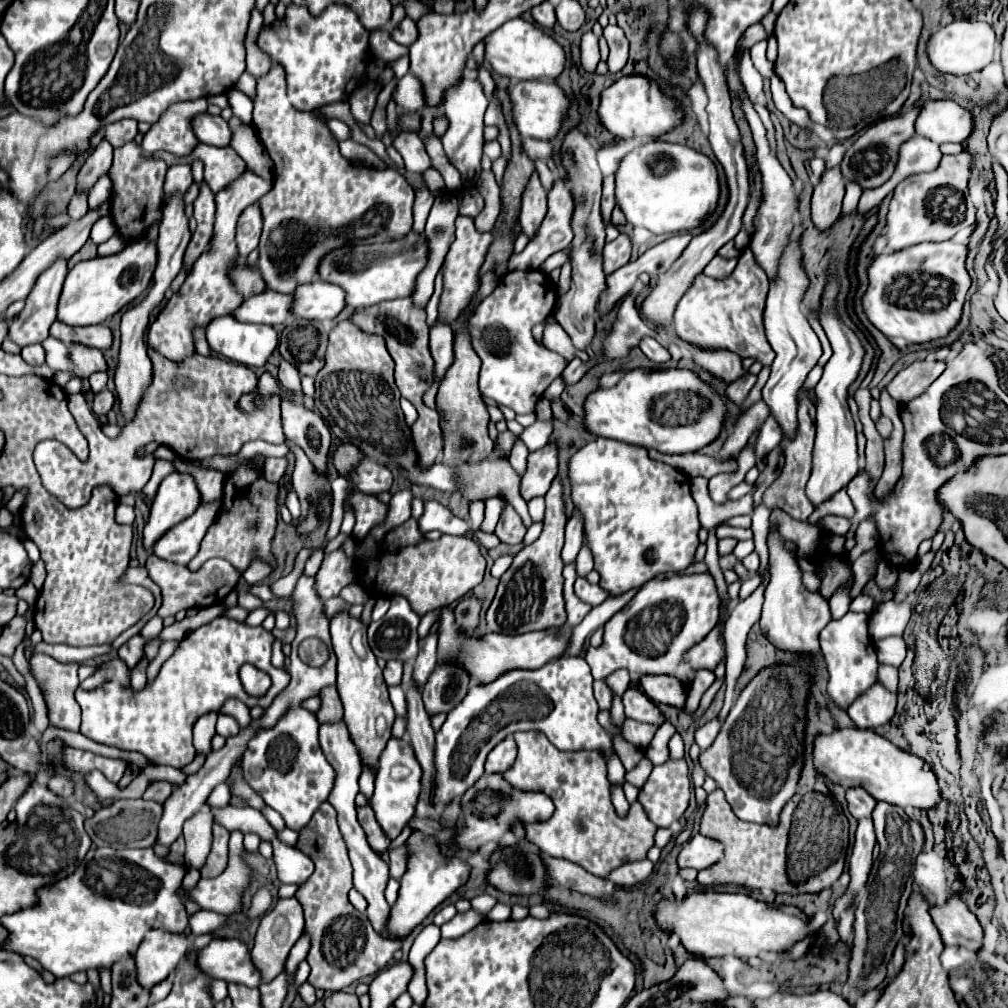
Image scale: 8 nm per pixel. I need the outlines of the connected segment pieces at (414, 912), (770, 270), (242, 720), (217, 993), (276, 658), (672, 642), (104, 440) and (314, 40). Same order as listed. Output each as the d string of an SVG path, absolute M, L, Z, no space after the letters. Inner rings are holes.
M412 833L408 839L410 845L410 861L408 861L408 871L400 879L400 891L396 903L390 907L390 915L386 921L386 933L392 939L404 939L412 933L416 925L420 925L444 899L448 899L460 885L468 881L470 867L466 861L454 857L454 859L444 859L438 847L438 841L434 837L422 835L422 833Z
M743 92L744 113L746 113L746 119L748 119L748 125L752 129L752 135L754 135L754 143L756 143L756 157L758 157L758 167L762 171L762 203L758 207L758 217L754 217L754 233L750 237L750 249L754 251L754 257L758 259L758 265L770 275L774 277L776 273L776 261L778 261L778 255L782 253L782 247L790 235L790 231L794 229L794 223L796 223L796 217L798 217L798 197L794 193L794 187L792 187L792 179L788 177L788 173L782 169L782 165L778 163L778 159L772 155L770 151L770 143L768 143L768 137L766 137L766 129L758 117L758 113L754 111L750 99L748 99L748 93Z
M228 699L228 701L224 703L224 707L222 707L222 713L232 715L232 717L238 721L240 729L246 729L246 727L252 723L250 709L248 709L242 701L238 701L238 699Z
M212 979L212 981L208 983L208 991L210 991L210 997L214 999L214 1003L222 1001L222 999L228 995L228 991L226 991L226 981Z
M276 639L275 642L273 643L272 647L272 658L271 658L271 663L274 667L276 668L285 668L284 665L284 660L285 656L282 652L282 643L280 639Z
M694 573L694 575L672 575L666 579L650 579L646 581L638 593L626 603L618 613L614 613L604 623L604 643L602 647L594 649L588 647L584 659L592 669L594 679L606 679L616 669L628 669L632 673L664 673L674 675L682 679L682 683L690 685L690 679L694 679L694 671L682 667L682 653L690 649L692 645L700 643L716 625L718 621L718 607L720 599L716 593L716 585L710 573Z
M148 347L148 357L152 359L152 381L150 387L146 389L136 415L130 423L126 423L120 431L120 435L116 439L110 439L102 433L100 423L96 419L96 415L90 411L86 399L76 393L68 397L68 409L72 411L74 419L78 421L78 427L82 431L82 435L86 435L86 441L90 445L90 457L88 461L81 462L77 458L73 458L70 450L62 450L62 444L54 440L44 440L38 444L34 451L34 463L36 469L40 473L42 485L68 509L80 509L90 501L92 489L104 483L110 483L114 487L114 491L118 491L120 497L134 493L134 491L142 491L142 487L146 485L152 473L155 459L152 454L138 457L138 449L148 445L150 441L156 441L160 445L168 445L178 457L182 459L206 459L212 455L232 455L238 453L240 447L247 441L262 441L271 444L281 444L284 442L284 433L282 433L282 425L280 425L280 397L278 395L270 395L270 397L260 397L258 391L258 379L254 375L254 371L246 365L234 363L234 361L226 361L226 359L218 359L218 355L210 355L204 357L200 353L192 353L190 357L186 357L184 361L176 363L166 359L164 355L160 355L158 351L154 351L152 347ZM242 395L252 395L254 397L254 409L250 413L238 409L238 401L242 399Z
M290 5L284 21L276 21L272 27L262 27L258 45L266 51L274 61L282 63L286 69L288 81L288 99L300 111L314 111L322 105L346 101L348 95L366 81L366 65L368 65L368 31L358 23L358 17L352 9L344 5L332 5L322 15L312 17L306 7Z

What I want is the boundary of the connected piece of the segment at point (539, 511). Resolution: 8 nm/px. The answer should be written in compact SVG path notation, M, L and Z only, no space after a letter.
M544 497L530 499L530 501L528 501L528 513L530 513L530 517L532 517L532 523L542 521L542 515L544 515Z

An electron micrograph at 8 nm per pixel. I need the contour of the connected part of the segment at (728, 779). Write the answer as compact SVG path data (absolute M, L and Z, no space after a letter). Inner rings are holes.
M796 657L792 665L762 669L730 709L716 741L700 755L700 763L708 777L718 783L732 811L742 821L776 827L782 807L796 793L804 751L802 737L806 727L804 703L810 683L808 669L814 671L804 657Z

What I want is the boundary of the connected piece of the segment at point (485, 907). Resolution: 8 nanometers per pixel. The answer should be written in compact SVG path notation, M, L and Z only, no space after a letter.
M478 895L478 897L470 899L470 903L472 903L474 911L478 911L480 915L486 915L496 905L496 899L490 897L490 895Z

